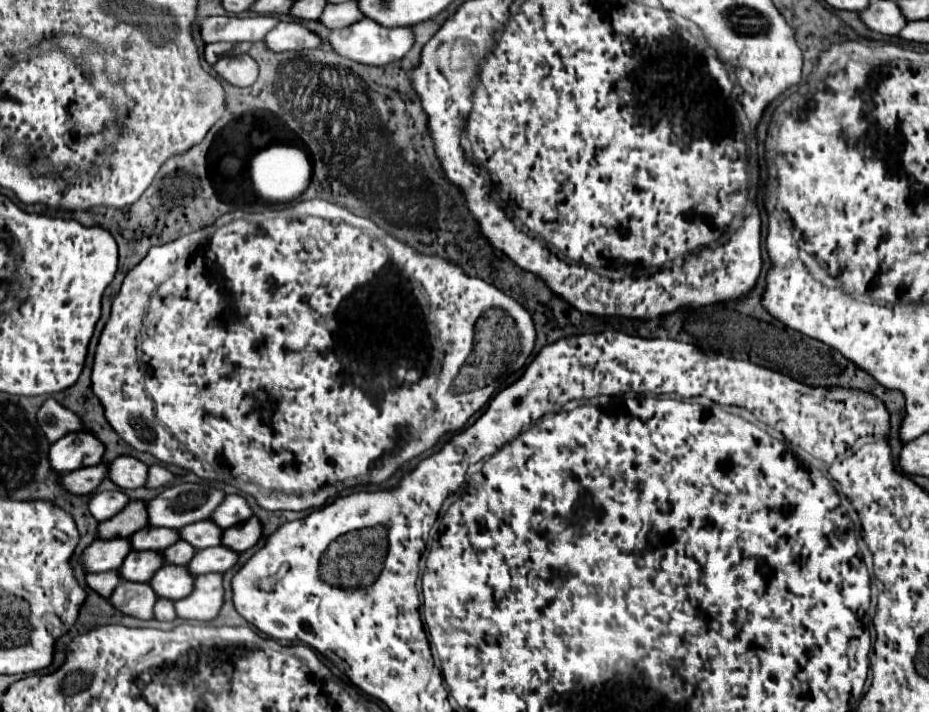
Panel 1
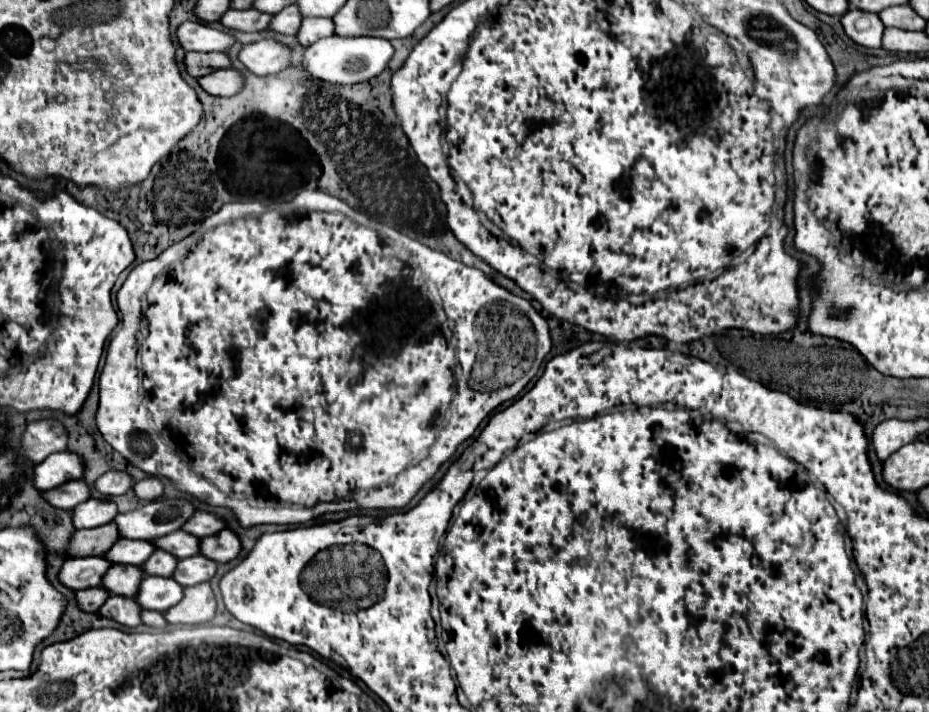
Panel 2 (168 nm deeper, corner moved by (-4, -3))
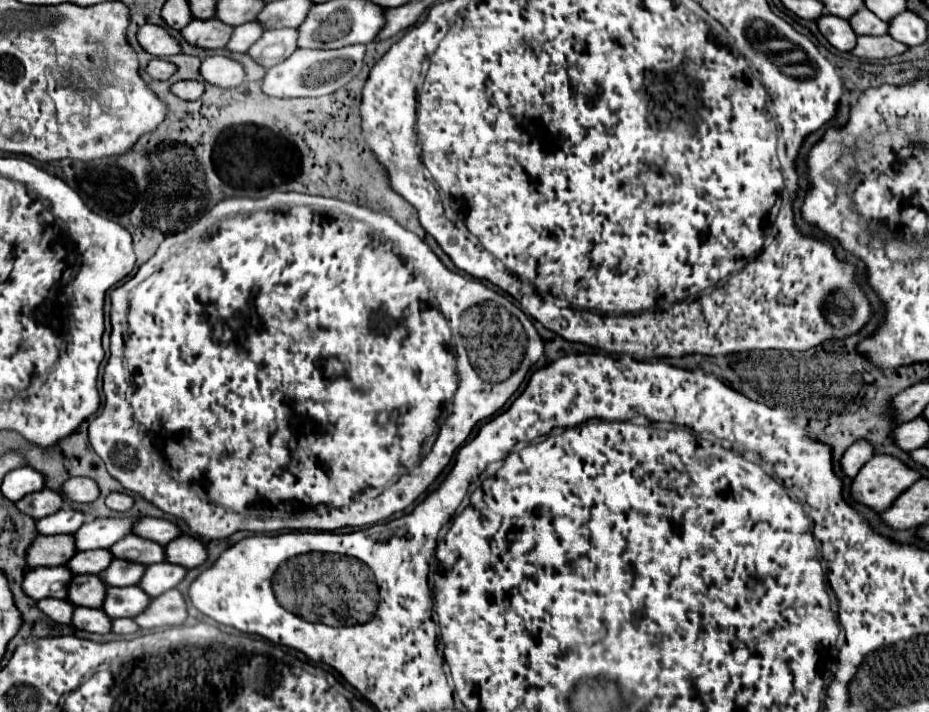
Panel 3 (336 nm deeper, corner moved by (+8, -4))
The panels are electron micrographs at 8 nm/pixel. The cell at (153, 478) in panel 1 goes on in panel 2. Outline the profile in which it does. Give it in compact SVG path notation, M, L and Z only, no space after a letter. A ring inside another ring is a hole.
M147 476L147 478L139 480L133 486L133 490L141 500L157 500L163 494L163 482L157 476Z

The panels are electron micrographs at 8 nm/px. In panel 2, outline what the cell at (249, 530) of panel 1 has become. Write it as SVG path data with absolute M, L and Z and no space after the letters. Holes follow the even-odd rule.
M225 528L213 536L203 538L201 552L203 552L203 556L207 556L215 562L231 562L241 552L241 540L233 530Z

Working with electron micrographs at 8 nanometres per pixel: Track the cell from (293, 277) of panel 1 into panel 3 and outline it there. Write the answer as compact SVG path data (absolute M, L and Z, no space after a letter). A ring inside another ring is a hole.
M269 187L243 189L243 195L220 201L191 227L167 237L157 253L139 267L133 279L111 291L111 303L111 355L103 373L105 405L101 415L89 423L89 443L103 459L107 473L117 479L123 489L141 495L163 513L183 519L191 535L201 539L225 539L235 531L335 531L389 519L393 513L415 503L415 499L431 487L451 461L455 449L469 437L475 423L497 413L543 355L543 341L531 319L519 307L483 283L449 271L427 243L391 219L387 211L375 211L367 207L365 201L359 205L337 197ZM483 321L501 325L501 343L497 343L489 357L483 351ZM371 491L383 493L377 493L377 497L363 507L359 501Z

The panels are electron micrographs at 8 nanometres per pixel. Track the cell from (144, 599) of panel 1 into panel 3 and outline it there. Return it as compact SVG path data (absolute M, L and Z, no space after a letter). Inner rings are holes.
M75 609L71 625L79 631L103 635L103 633L109 633L111 619L105 617L105 613L101 613L101 609Z

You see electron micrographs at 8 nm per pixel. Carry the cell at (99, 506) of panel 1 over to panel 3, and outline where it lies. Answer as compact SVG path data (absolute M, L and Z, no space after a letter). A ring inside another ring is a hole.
M57 511L51 517L37 521L37 531L41 535L73 535L79 525L83 525L85 515L79 511Z

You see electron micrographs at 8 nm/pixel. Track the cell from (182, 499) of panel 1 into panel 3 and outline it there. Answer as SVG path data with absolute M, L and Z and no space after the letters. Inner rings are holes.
M103 517L103 519L93 519L85 521L75 533L75 549L77 551L89 551L89 549L109 549L109 545L117 543L121 537L131 533L131 525L137 521L135 517L125 517L125 519L113 519L113 517Z

